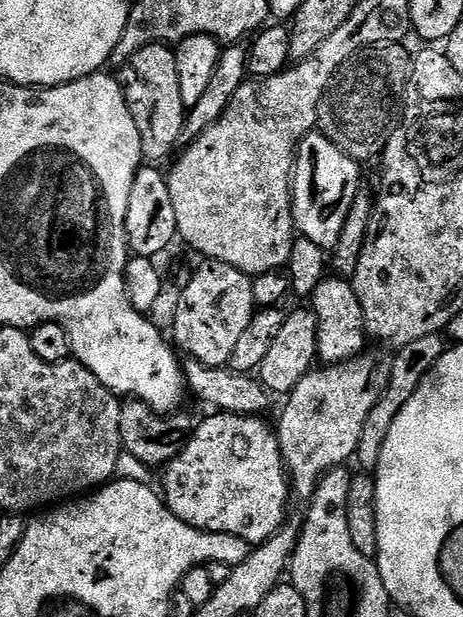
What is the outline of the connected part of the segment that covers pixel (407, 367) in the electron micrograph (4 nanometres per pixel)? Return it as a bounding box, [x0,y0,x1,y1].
[355,334,446,473]

